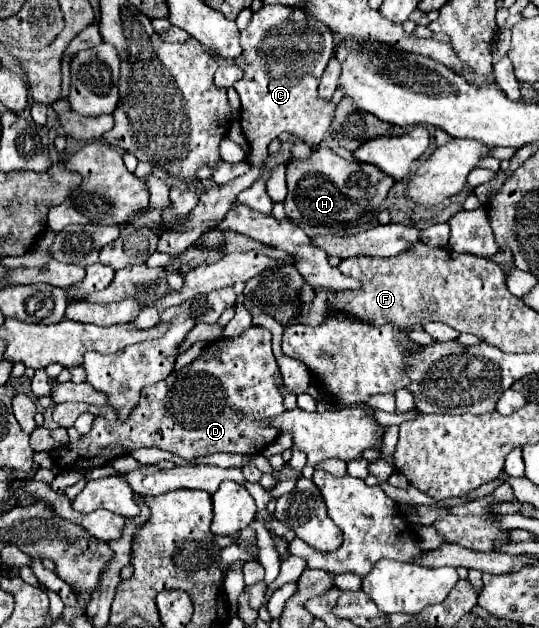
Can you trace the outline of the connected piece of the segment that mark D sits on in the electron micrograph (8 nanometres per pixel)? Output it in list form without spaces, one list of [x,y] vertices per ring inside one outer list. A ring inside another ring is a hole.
[[[248,326],[236,338],[220,338],[216,342],[206,344],[202,354],[188,368],[174,370],[166,380],[146,386],[142,390],[140,402],[136,404],[136,408],[130,412],[126,420],[108,422],[104,416],[94,416],[94,424],[88,434],[48,454],[52,456],[52,460],[56,462],[60,470],[94,470],[94,468],[112,464],[112,460],[126,456],[144,446],[172,452],[184,460],[208,456],[214,452],[252,454],[252,456],[262,454],[262,450],[270,446],[280,434],[280,430],[274,428],[266,420],[284,412],[280,386],[274,380],[280,374],[280,370],[272,354],[270,340],[272,340],[272,334],[266,328]]]

